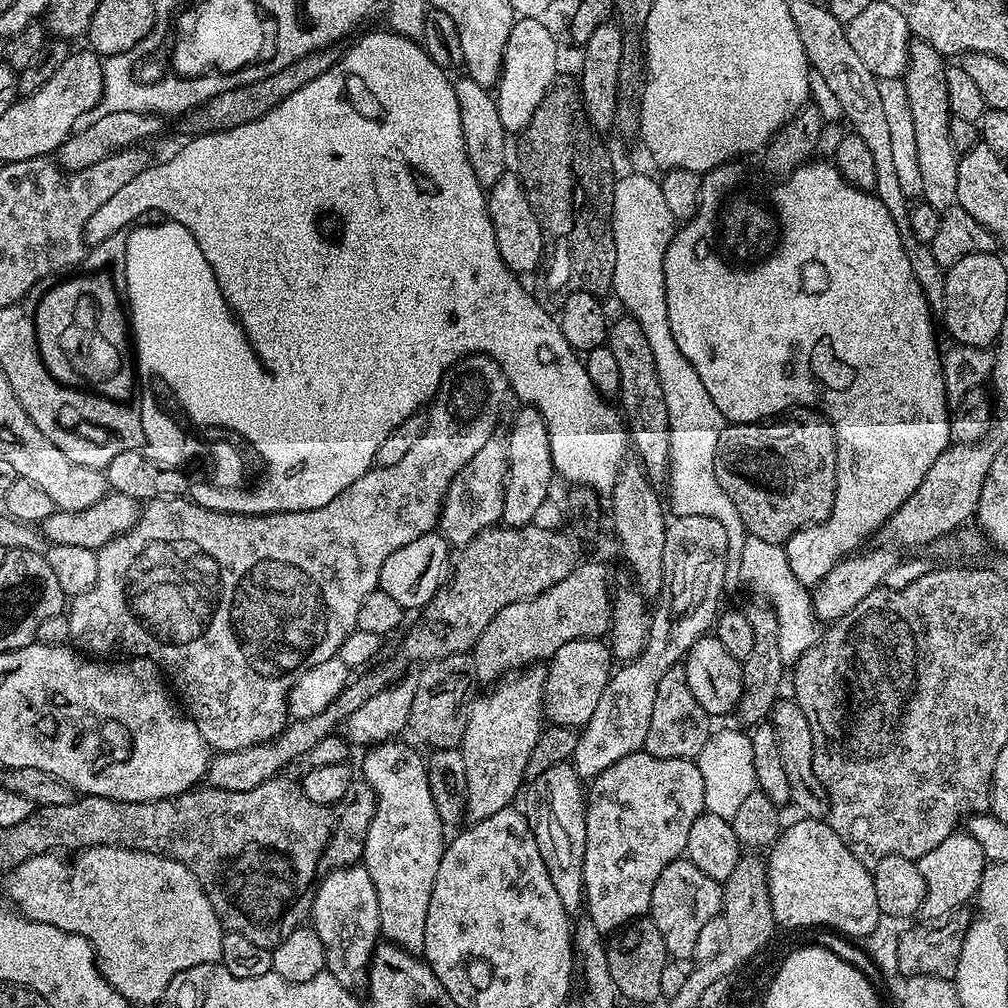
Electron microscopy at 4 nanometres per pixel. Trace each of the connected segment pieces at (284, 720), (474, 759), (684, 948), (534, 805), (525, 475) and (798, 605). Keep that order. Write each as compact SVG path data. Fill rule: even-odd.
M483 354L464 356L452 365L442 378L426 412L428 417L426 430L422 438L418 438L418 442L414 442L413 448L406 453L406 458L394 462L394 466L372 467L365 476L358 478L358 482L350 482L350 486L346 486L346 490L342 490L338 498L326 502L326 506L318 506L318 510L247 516L237 512L219 512L203 508L195 504L191 498L147 501L143 505L140 517L136 519L136 525L120 536L115 536L97 551L98 578L94 586L86 590L86 594L75 597L66 612L70 622L71 643L84 654L129 652L127 654L129 657L153 660L170 681L175 695L182 701L187 715L191 716L198 726L209 749L216 752L233 752L275 740L290 723L288 692L296 679L306 670L310 670L310 666L319 666L337 655L342 642L346 642L350 633L357 631L358 609L362 607L366 594L377 591L382 574L382 562L386 562L386 558L390 558L394 550L402 550L402 546L414 542L414 538L422 538L422 534L431 532L437 527L440 508L444 505L444 495L454 474L458 474L458 470L462 470L462 466L466 466L466 462L470 462L470 458L474 458L474 454L478 454L478 450L482 450L482 446L486 446L486 442L490 442L497 435L496 423L500 420L500 407L504 404L504 395L509 395L509 392L508 379L504 377L503 370L494 358Z
M529 666L515 674L509 674L487 689L485 696L471 701L468 708L468 721L464 731L464 740L460 744L462 762L466 766L466 790L464 806L469 821L490 818L490 814L498 814L498 810L509 807L512 799L519 797L526 777L524 771L534 752L542 729L546 724L544 715L544 673L540 666Z
M686 858L672 860L658 882L654 882L654 894L650 894L648 912L666 942L666 950L673 960L691 961L694 957L694 945L698 942L699 932L706 927L710 918L721 915L724 906L724 890L721 881L710 878L703 870L698 870L694 862Z
M571 763L550 766L546 774L531 777L523 793L523 800L523 811L538 842L538 854L542 854L542 862L546 862L546 874L550 874L550 882L554 882L554 890L558 890L558 898L562 898L564 911L575 914L579 908L581 911L584 904L585 785L578 773L572 769Z
M535 406L520 408L512 420L512 429L506 435L508 446L508 477L504 483L502 520L509 528L524 528L533 523L540 507L548 500L554 473L550 458L550 436L548 423Z
M745 535L743 548L738 554L738 574L749 588L760 596L766 596L777 616L778 650L786 666L795 665L806 649L817 643L824 624L813 610L809 587L795 577L790 569L787 549L762 538Z

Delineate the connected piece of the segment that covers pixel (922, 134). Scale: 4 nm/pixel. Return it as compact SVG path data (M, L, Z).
M916 42L908 50L908 69L902 83L914 118L914 138L918 141L918 170L922 173L922 200L935 212L945 213L957 207L958 198L958 153L950 142L950 94L946 90L949 65L938 50L923 42Z

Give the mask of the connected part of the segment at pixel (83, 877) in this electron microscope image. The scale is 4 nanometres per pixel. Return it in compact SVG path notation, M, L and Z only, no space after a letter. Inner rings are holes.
M98 846L97 848L86 848L77 851L71 858L65 858L60 854L49 854L46 856L35 856L26 862L22 862L16 868L11 868L9 872L3 873L4 892L7 903L22 916L27 916L30 920L37 920L43 924L54 926L58 930L66 930L70 934L78 934L90 942L92 952L96 956L96 969L106 978L106 982L115 992L122 994L125 1000L136 1004L156 1004L164 996L164 991L172 984L175 976L180 976L183 972L188 972L191 968L200 968L203 964L211 965L219 961L222 954L222 938L225 931L220 926L220 920L214 914L214 906L210 906L210 898L202 890L198 878L182 862L171 860L158 854L140 852L137 848L111 848L110 846Z

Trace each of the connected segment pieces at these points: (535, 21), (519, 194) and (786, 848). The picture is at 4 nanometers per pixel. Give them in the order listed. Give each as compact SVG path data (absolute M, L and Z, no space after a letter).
M521 16L513 19L510 38L506 38L506 50L502 54L502 70L500 78L494 85L494 95L498 106L498 118L502 118L504 131L509 134L523 132L525 126L534 116L534 110L538 110L538 102L546 98L552 85L557 83L556 76L556 36L544 25L543 19L534 16Z
M505 171L504 176L498 178L492 188L487 189L486 199L502 262L506 262L508 269L517 274L532 272L535 268L537 271L546 255L544 231L540 229L530 202L526 202L526 190L522 190L522 182L516 177L515 171Z
M799 818L792 825L785 827L781 831L776 843L772 845L770 851L766 856L766 863L768 866L768 889L770 890L770 906L772 913L776 919L777 925L784 930L799 930L806 929L811 926L812 921L817 921L822 924L824 928L835 930L837 933L843 934L848 938L858 938L856 936L868 936L882 921L882 913L878 906L878 898L874 895L874 882L872 881L872 873L869 865L866 865L858 859L853 852L846 846L846 842L841 836L832 829L832 825L820 818Z

